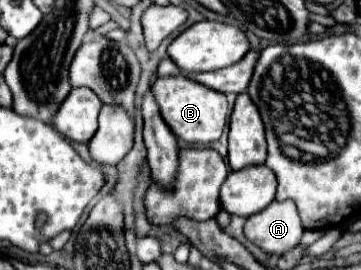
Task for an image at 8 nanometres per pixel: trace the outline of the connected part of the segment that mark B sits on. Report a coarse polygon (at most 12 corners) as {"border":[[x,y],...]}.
{"border":[[183,76],[157,78],[161,118],[183,142],[221,138],[219,94]]}

